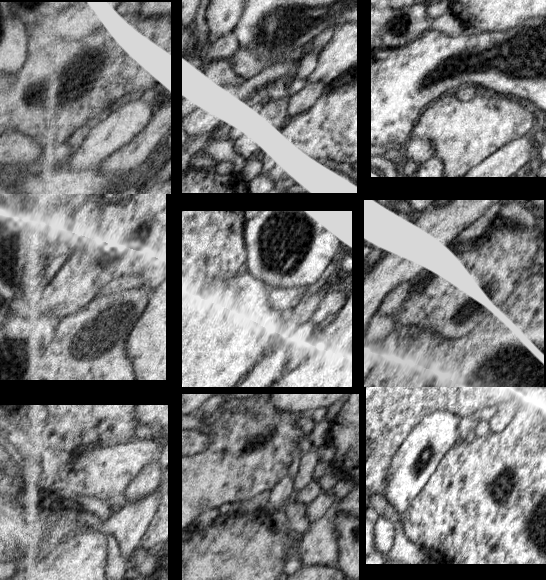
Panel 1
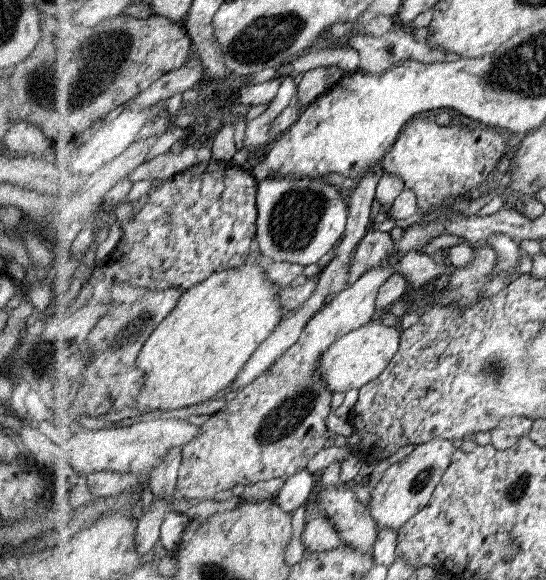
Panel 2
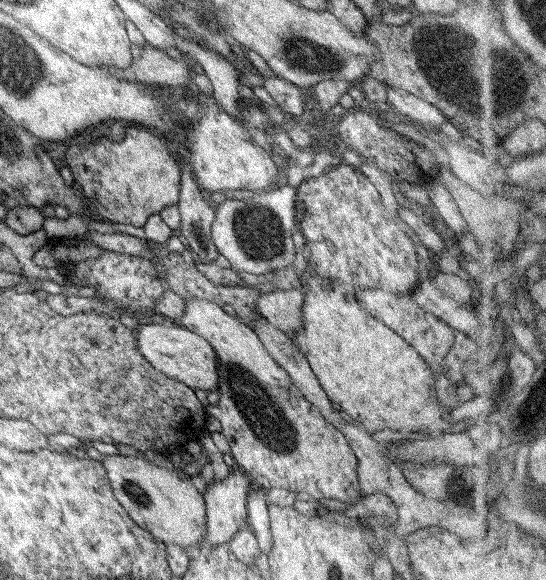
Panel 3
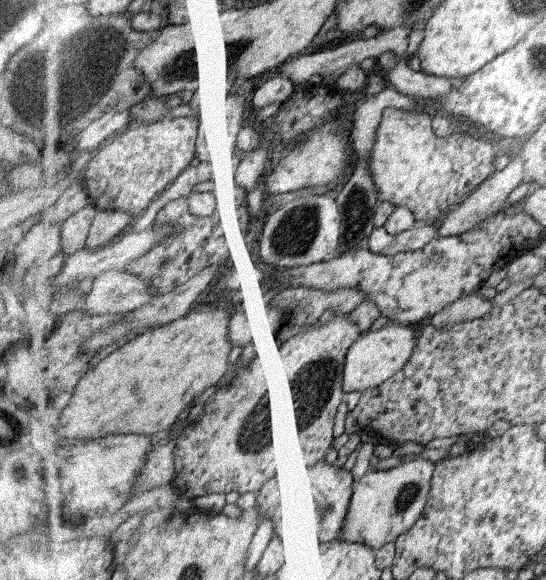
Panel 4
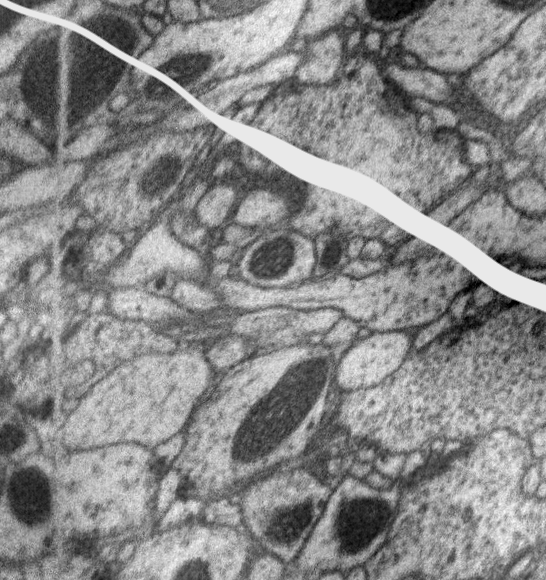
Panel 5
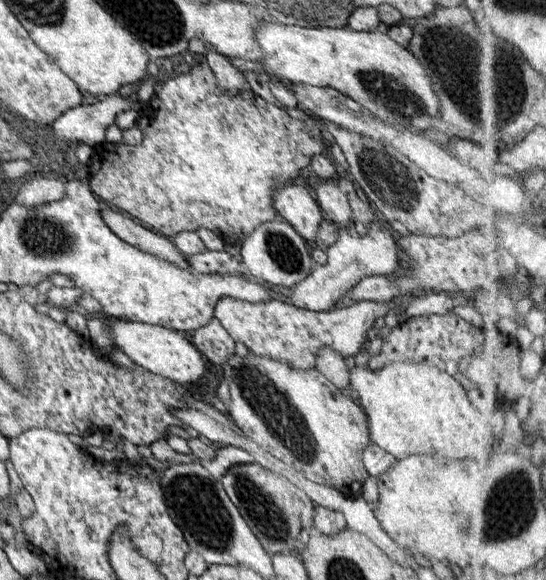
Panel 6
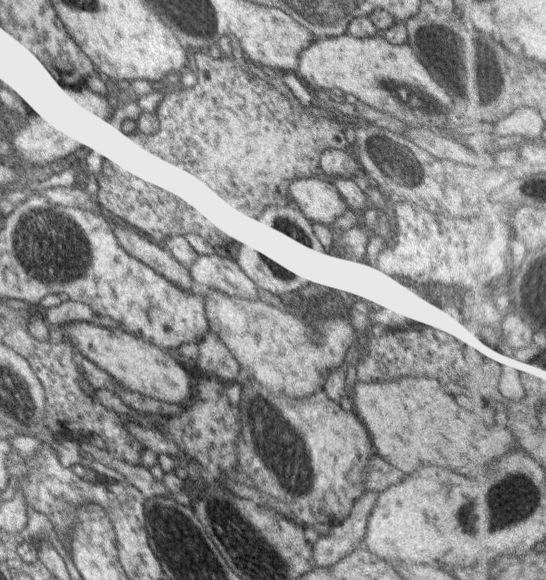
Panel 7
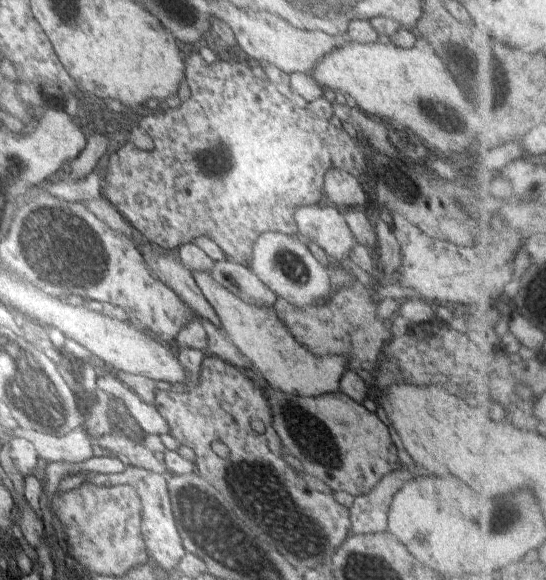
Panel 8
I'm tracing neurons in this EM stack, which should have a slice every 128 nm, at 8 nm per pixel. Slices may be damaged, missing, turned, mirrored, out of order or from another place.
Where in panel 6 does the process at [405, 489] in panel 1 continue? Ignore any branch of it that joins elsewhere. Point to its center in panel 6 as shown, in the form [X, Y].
[197, 501]

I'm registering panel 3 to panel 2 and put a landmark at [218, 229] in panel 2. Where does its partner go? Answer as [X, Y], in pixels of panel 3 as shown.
[332, 222]

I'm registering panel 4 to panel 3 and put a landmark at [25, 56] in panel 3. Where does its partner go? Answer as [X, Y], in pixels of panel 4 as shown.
[533, 59]

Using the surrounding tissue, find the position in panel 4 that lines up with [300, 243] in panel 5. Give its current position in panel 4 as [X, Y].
[316, 219]

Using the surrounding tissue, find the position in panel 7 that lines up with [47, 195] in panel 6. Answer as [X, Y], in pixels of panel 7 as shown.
[45, 197]

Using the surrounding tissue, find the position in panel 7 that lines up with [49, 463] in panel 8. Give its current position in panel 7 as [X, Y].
[34, 470]

